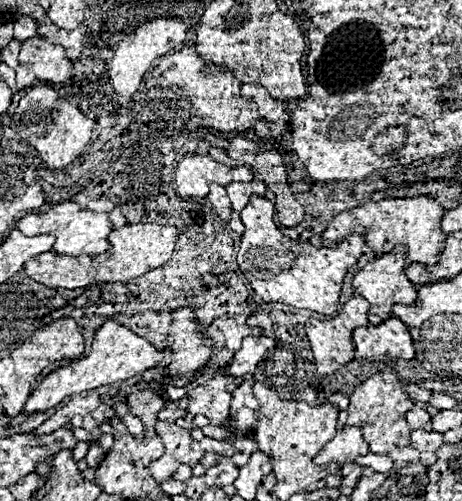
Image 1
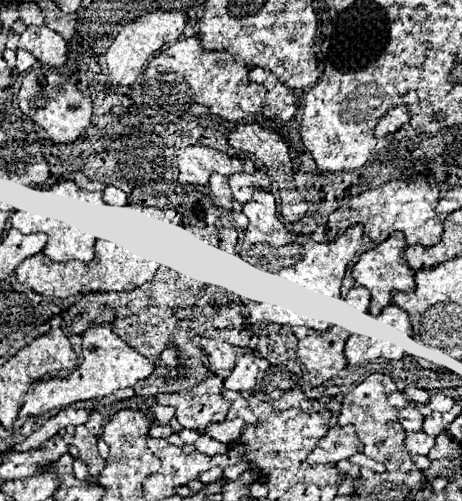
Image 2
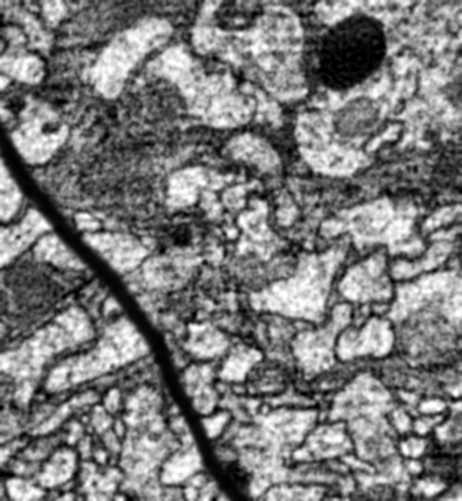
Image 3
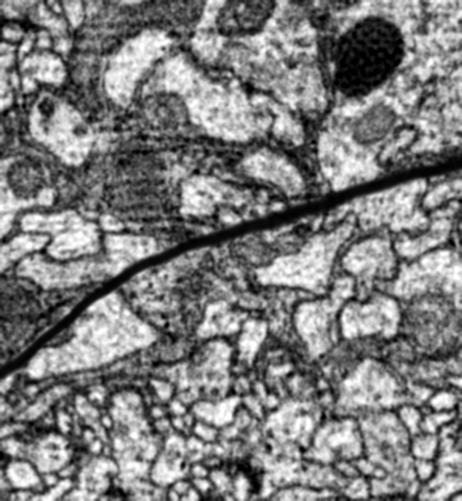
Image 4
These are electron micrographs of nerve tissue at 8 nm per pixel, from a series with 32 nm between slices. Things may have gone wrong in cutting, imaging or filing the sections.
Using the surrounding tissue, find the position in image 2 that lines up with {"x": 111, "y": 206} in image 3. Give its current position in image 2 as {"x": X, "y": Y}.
{"x": 134, "y": 178}

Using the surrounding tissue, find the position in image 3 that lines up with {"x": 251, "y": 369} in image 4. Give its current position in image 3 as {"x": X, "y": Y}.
{"x": 241, "y": 387}

